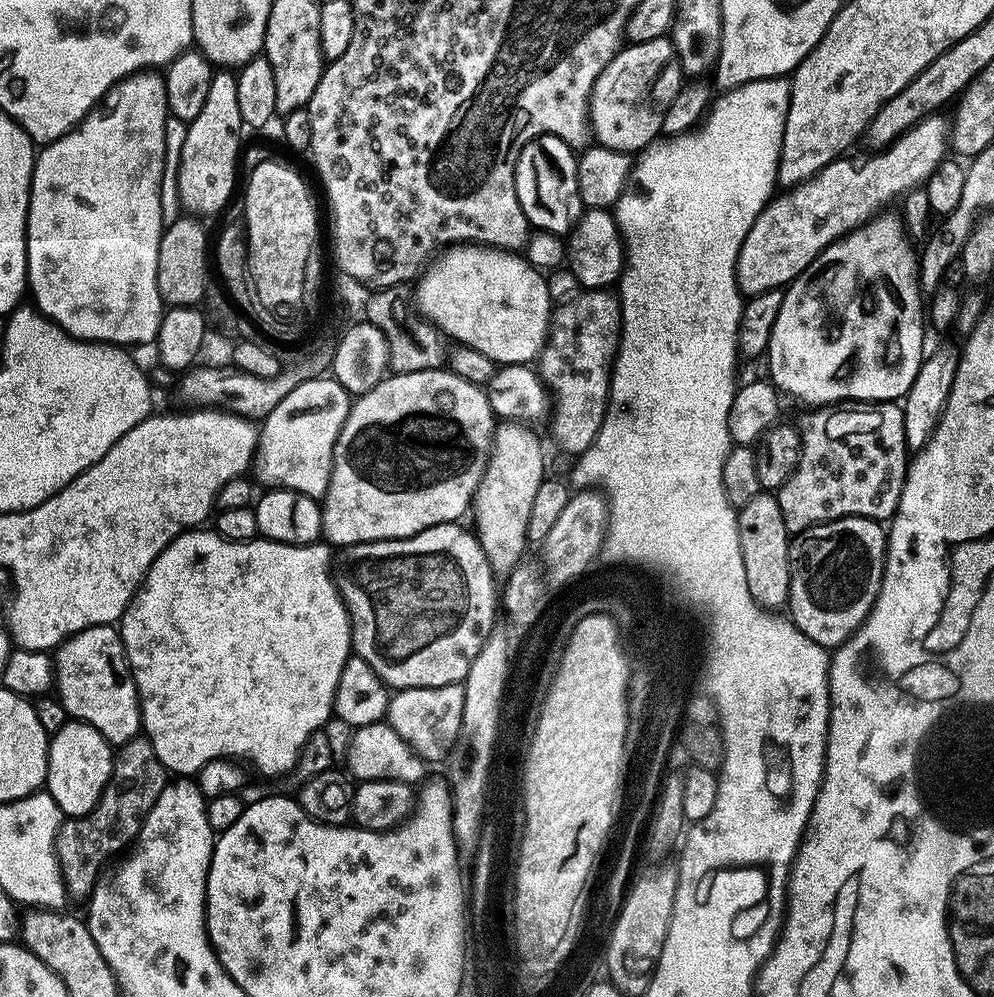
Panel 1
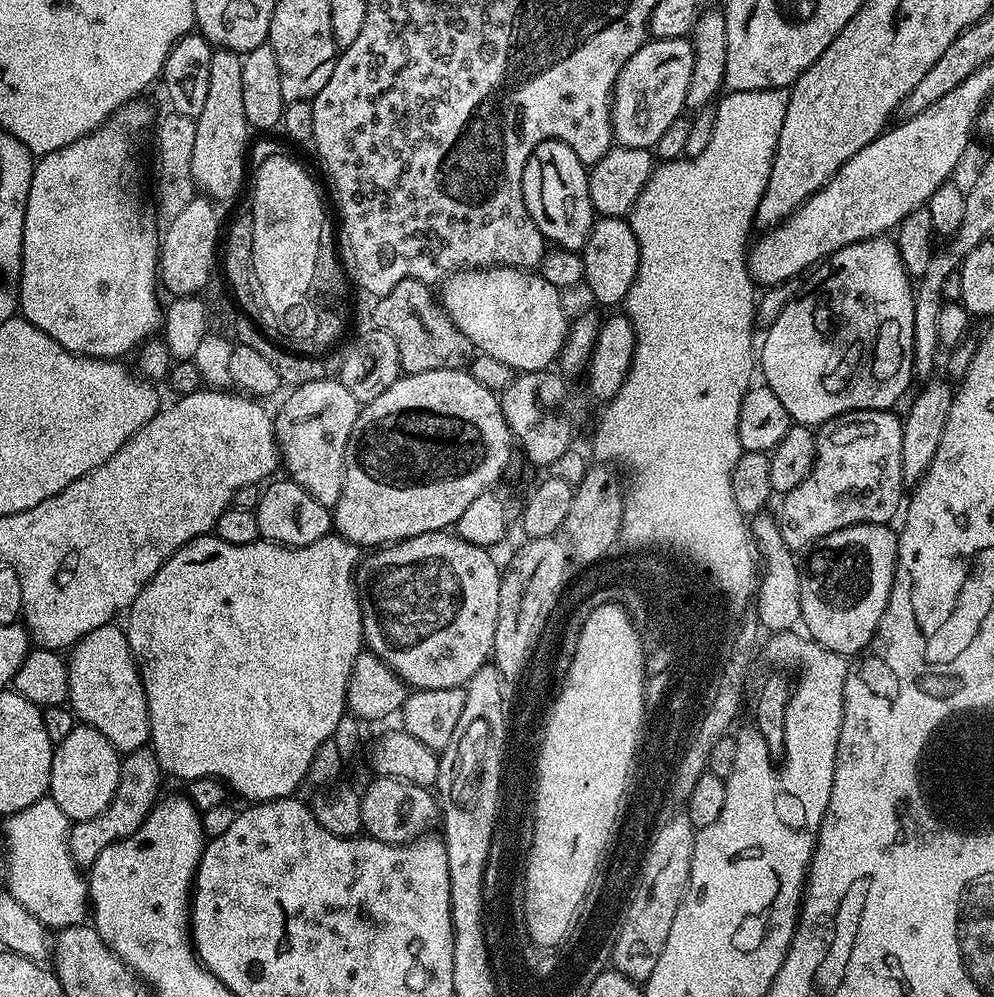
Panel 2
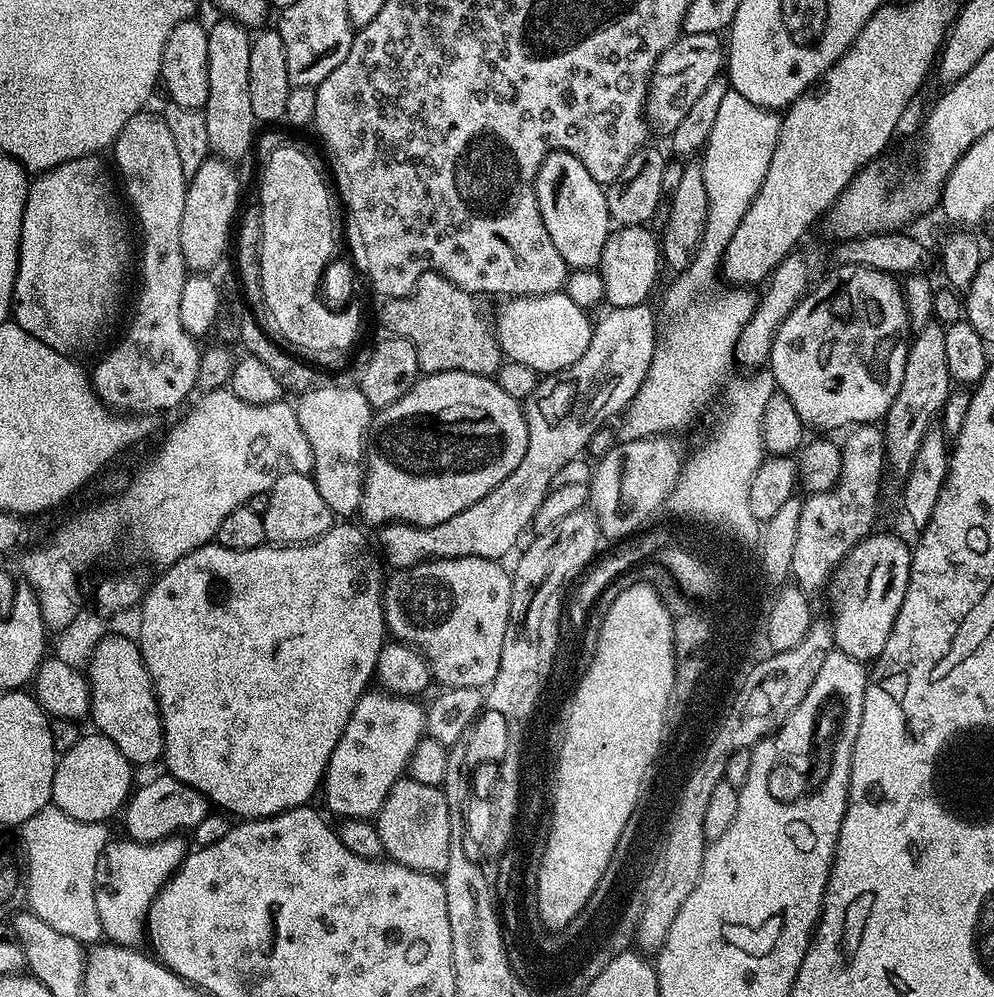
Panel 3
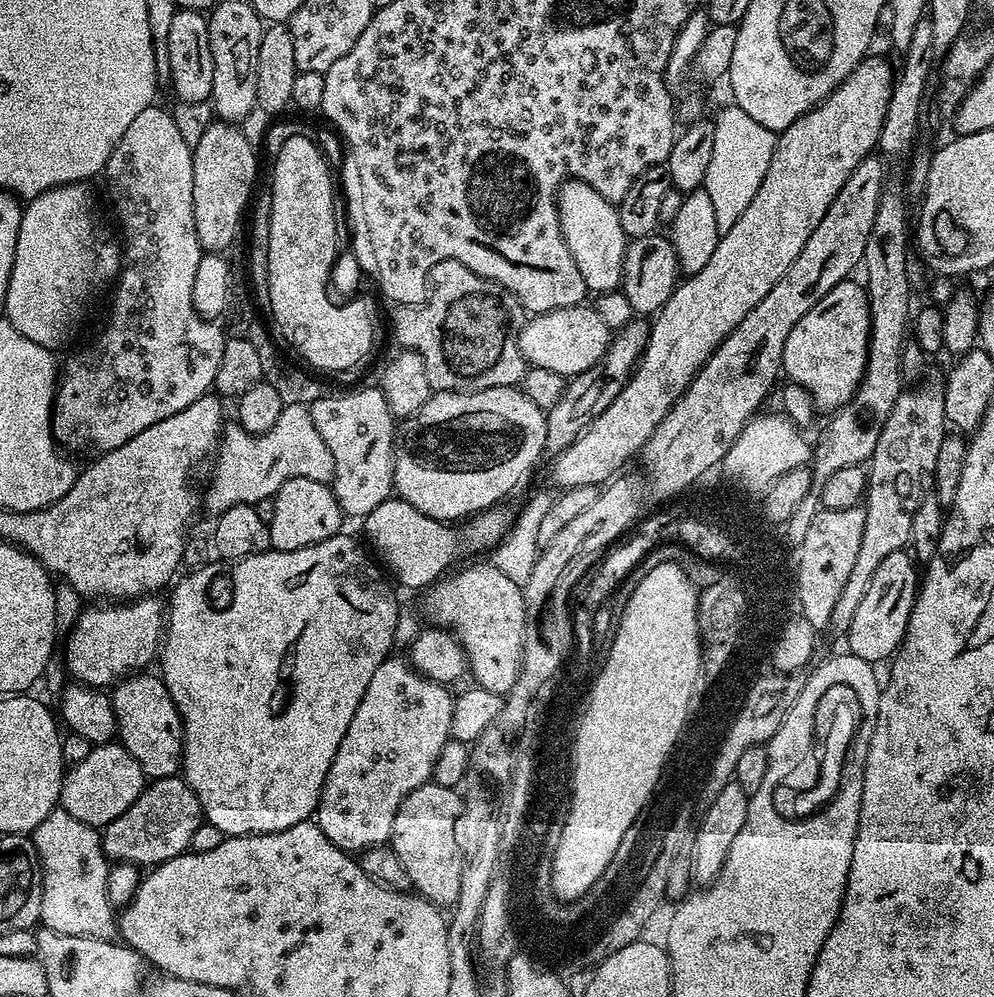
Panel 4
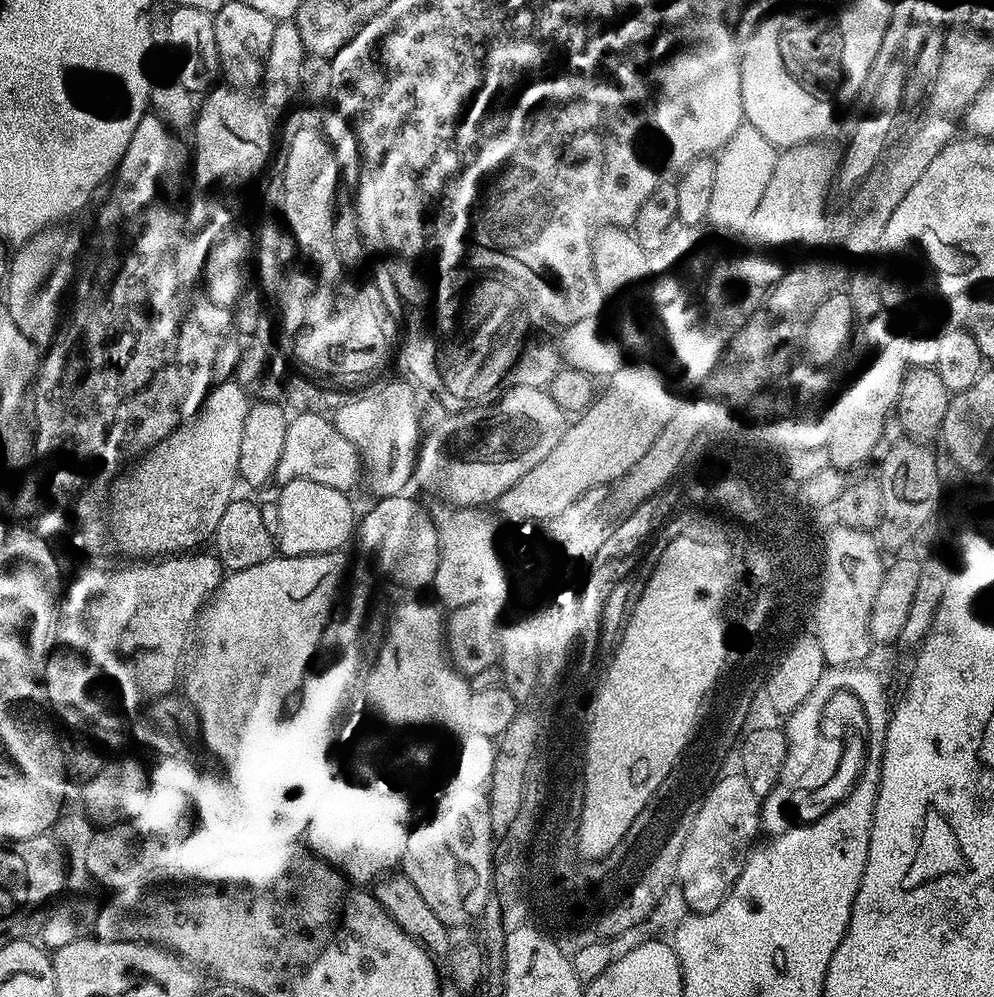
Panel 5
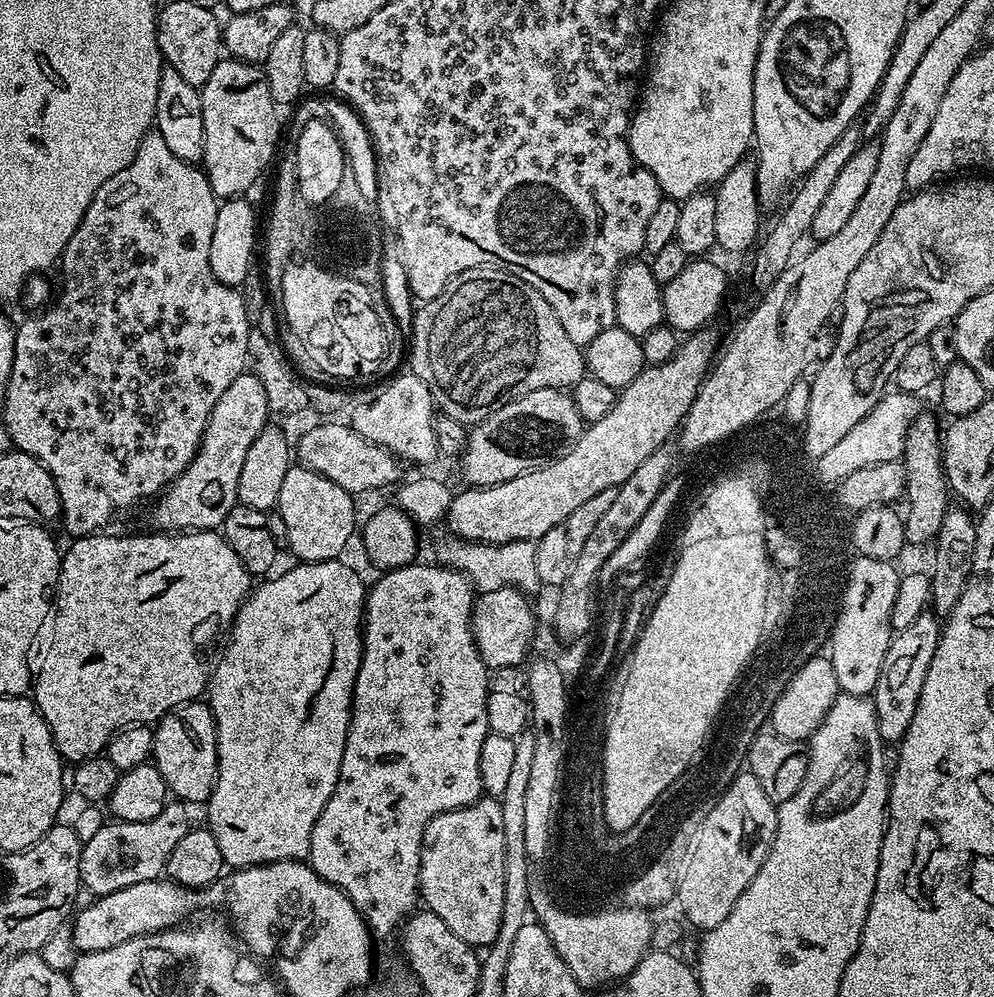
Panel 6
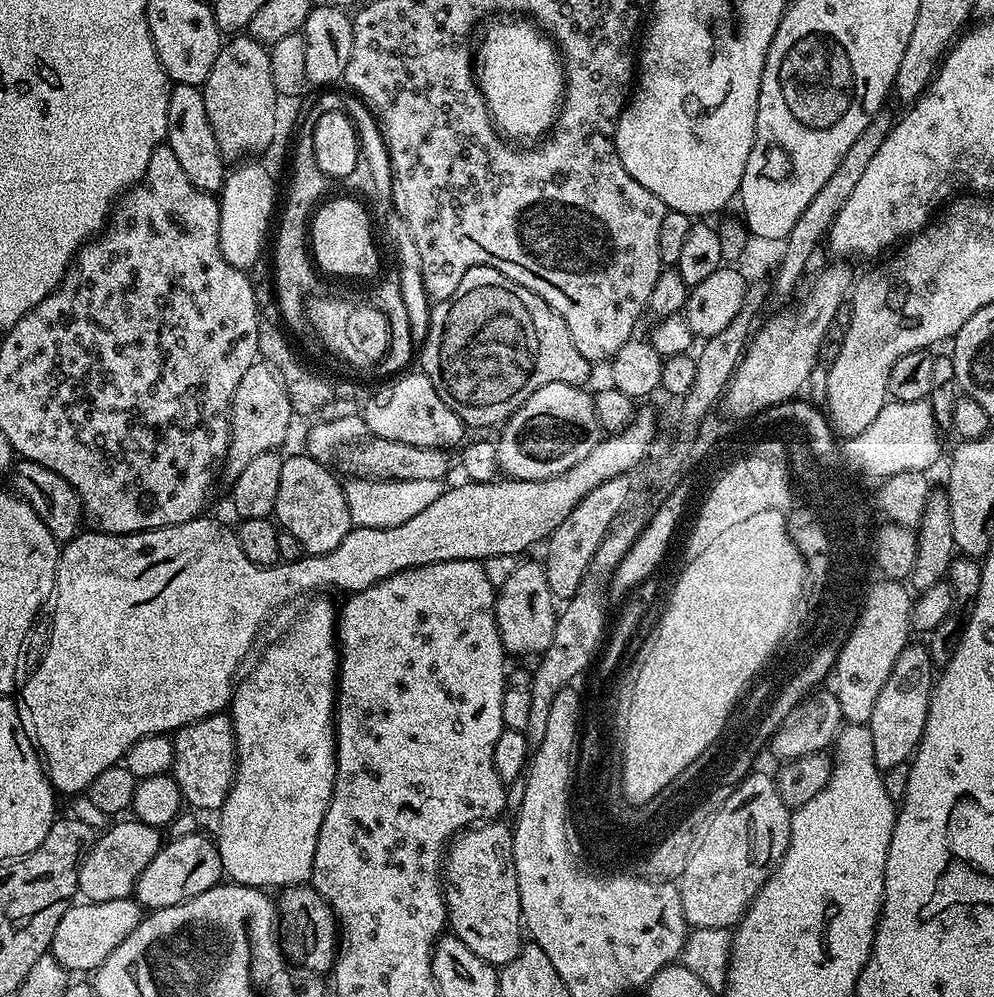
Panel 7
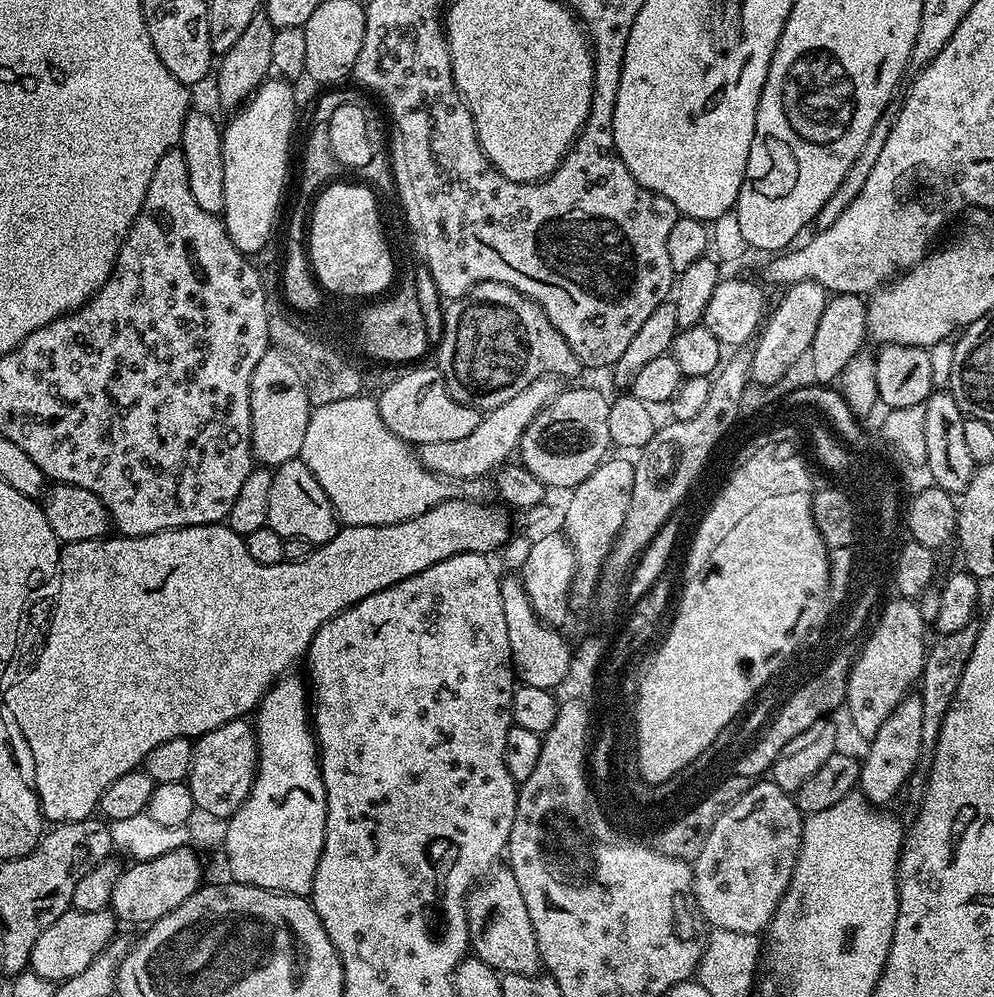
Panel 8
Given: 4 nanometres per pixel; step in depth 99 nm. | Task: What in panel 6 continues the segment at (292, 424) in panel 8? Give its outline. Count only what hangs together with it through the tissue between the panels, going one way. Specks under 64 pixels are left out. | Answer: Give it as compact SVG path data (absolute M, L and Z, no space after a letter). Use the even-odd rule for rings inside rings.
M246 370L230 386L226 386L226 394L218 398L214 410L208 419L208 425L204 431L204 438L200 441L200 450L195 458L178 474L178 478L172 481L159 496L155 497L152 508L153 529L164 534L175 534L177 532L211 532L219 529L224 523L226 514L238 503L238 474L242 474L242 462L246 462L246 453L254 443L254 438L262 434L264 428L269 427L270 409L266 390L262 390L262 382L251 371Z

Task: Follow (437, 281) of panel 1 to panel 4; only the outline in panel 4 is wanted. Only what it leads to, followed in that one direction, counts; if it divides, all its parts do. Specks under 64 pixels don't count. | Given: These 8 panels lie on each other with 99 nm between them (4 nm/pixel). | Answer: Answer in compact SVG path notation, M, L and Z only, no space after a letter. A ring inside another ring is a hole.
M575 304L572 308L559 308L553 312L533 315L521 327L520 349L531 367L554 370L554 374L571 378L590 370L590 366L600 361L608 349L609 339L610 329L606 322L602 322L595 307Z

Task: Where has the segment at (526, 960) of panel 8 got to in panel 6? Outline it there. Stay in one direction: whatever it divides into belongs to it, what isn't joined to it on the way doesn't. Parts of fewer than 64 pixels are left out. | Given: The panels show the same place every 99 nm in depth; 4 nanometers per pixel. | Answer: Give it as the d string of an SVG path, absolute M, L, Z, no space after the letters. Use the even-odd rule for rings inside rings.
M481 798L464 808L455 808L449 812L438 814L426 826L424 840L420 843L420 900L423 907L429 912L438 914L438 918L442 918L442 922L446 922L446 926L450 926L450 930L454 930L454 934L458 934L458 938L462 938L462 942L471 944L477 950L487 949L488 945L494 942L494 938L498 938L498 926L502 926L502 898L506 894L505 858L506 834L502 830L502 806L499 799L496 798Z

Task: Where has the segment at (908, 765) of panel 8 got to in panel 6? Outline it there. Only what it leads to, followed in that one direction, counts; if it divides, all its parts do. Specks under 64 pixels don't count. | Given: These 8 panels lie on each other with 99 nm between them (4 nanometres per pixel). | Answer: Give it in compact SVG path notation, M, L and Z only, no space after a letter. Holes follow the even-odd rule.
M926 610L918 614L918 618L914 618L914 622L906 626L906 630L893 635L890 646L886 650L886 658L880 667L876 689L870 693L872 705L876 707L878 734L885 745L899 745L910 726L910 718L922 694L922 682L926 682L926 670L930 670L934 650L938 650L941 627L942 620L932 610Z

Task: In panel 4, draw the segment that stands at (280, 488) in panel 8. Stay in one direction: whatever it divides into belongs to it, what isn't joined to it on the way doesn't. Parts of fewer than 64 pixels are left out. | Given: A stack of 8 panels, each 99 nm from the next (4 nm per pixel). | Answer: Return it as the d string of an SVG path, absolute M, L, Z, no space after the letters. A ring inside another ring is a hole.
M290 478L283 484L271 501L272 516L268 520L270 542L278 552L302 550L306 546L314 546L331 536L341 535L340 523L346 520L341 512L336 496L331 487L322 482L314 482L310 478Z

